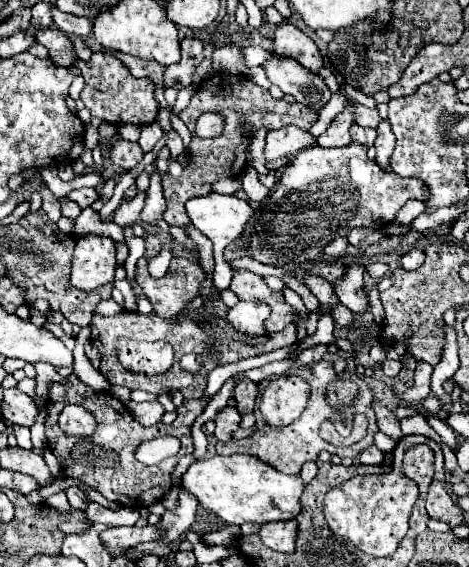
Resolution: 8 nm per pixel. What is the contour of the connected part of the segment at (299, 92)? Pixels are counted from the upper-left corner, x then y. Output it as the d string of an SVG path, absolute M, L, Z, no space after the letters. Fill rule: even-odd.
M271 52L271 58L265 60L261 68L265 70L271 84L279 86L283 94L291 94L297 102L313 110L321 110L331 98L331 92L325 82L317 74L305 70L293 58L285 58Z

